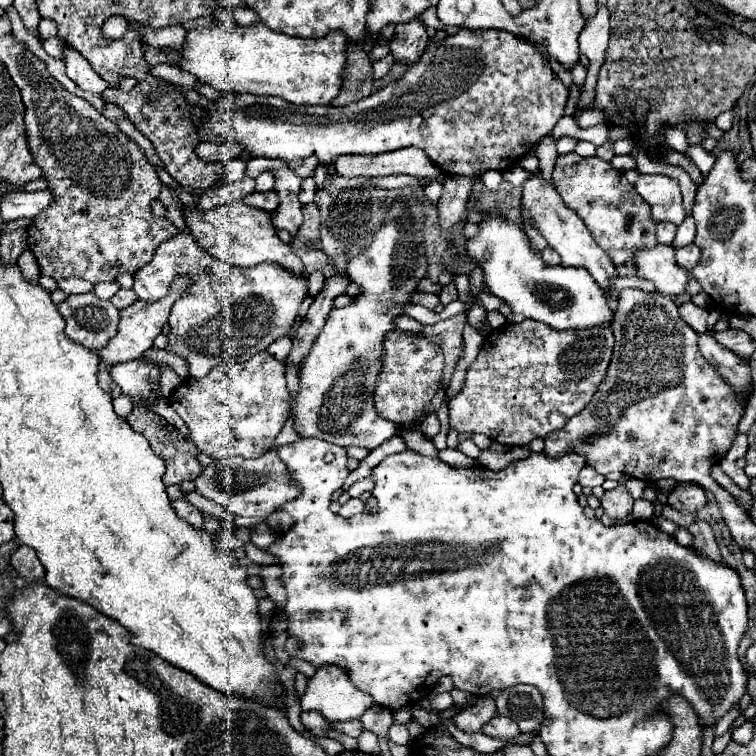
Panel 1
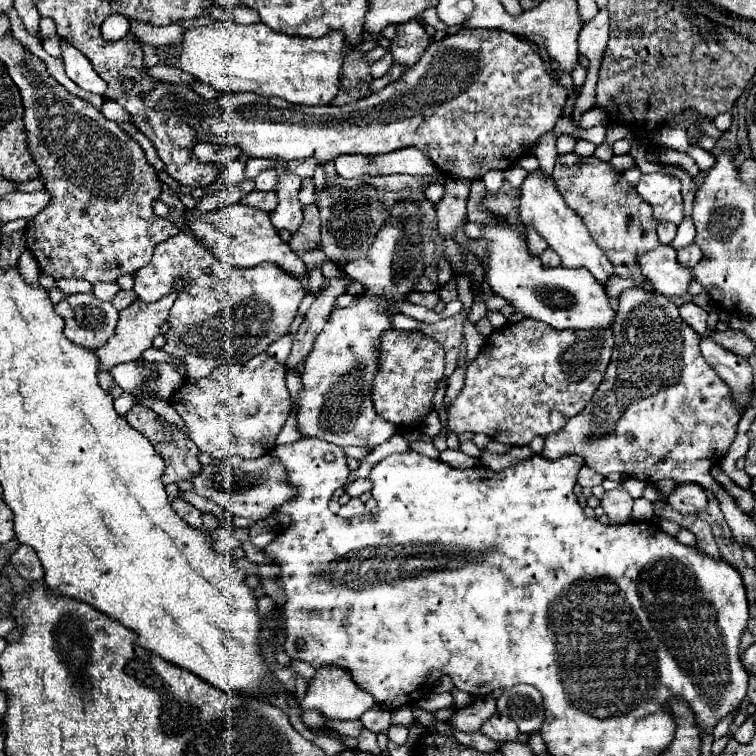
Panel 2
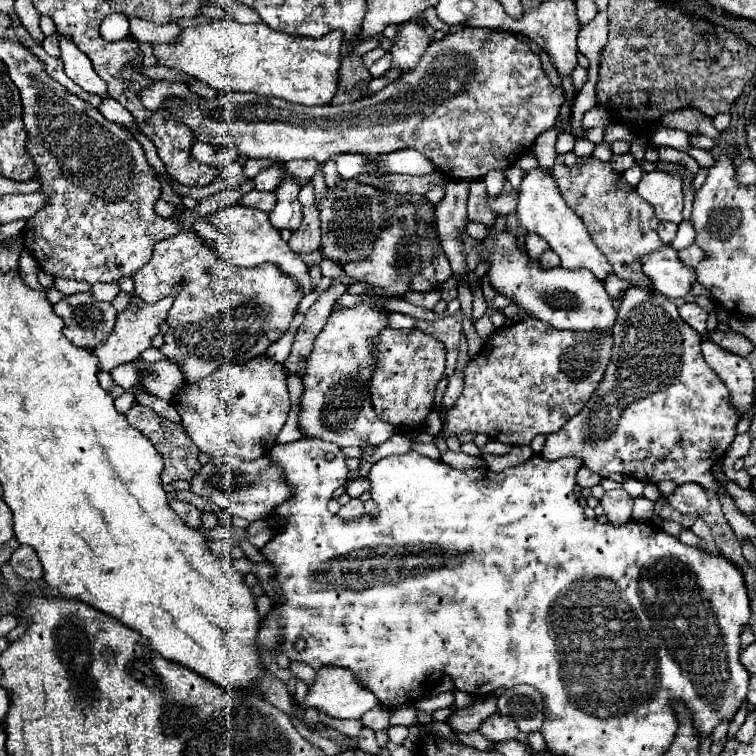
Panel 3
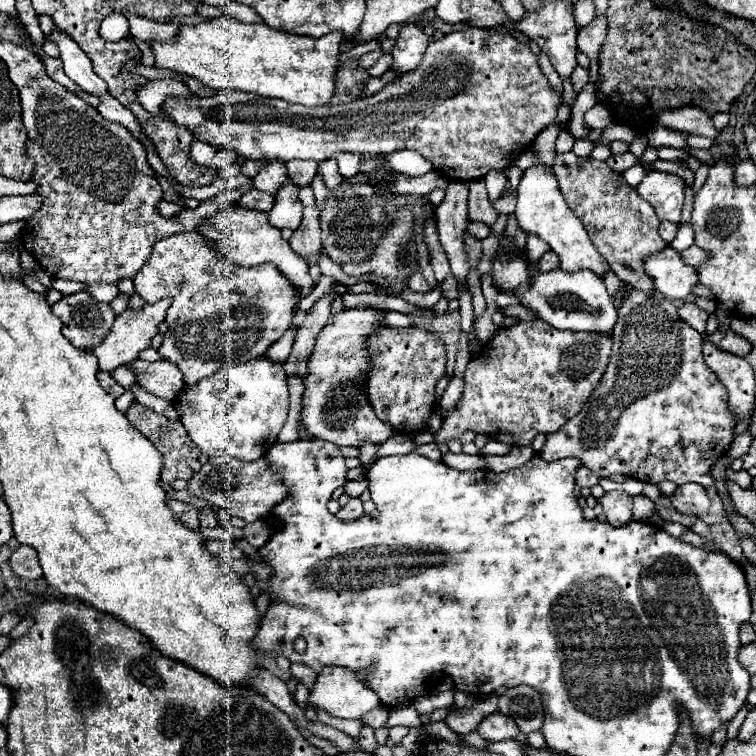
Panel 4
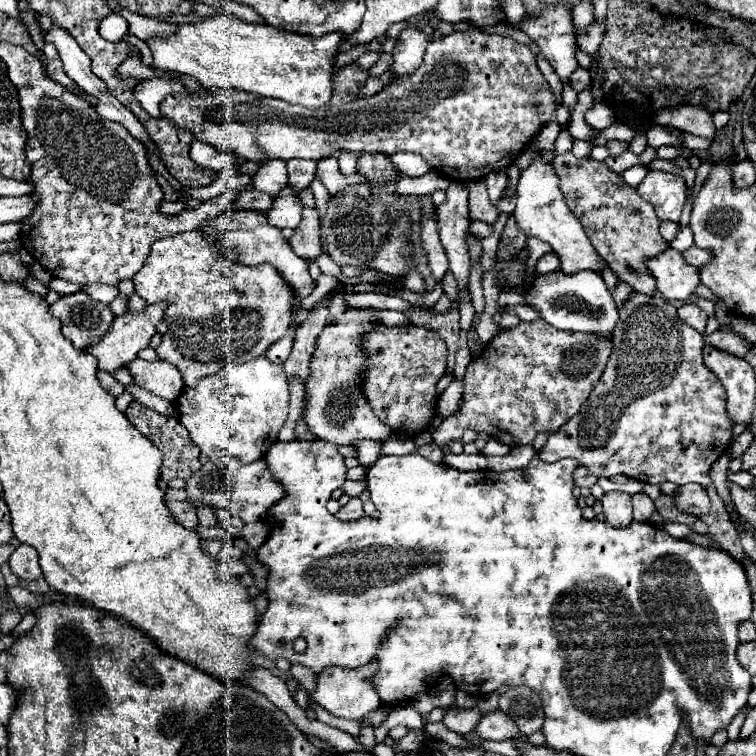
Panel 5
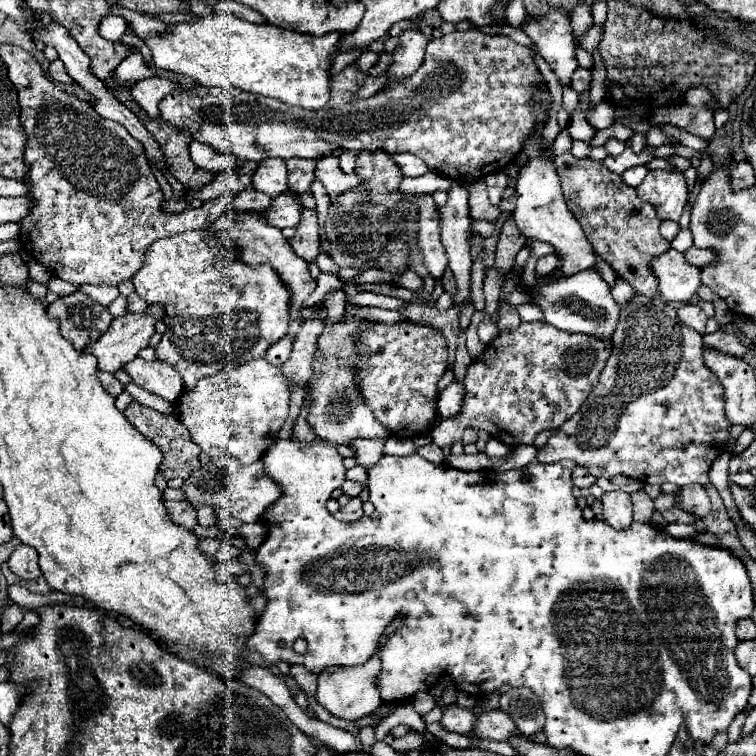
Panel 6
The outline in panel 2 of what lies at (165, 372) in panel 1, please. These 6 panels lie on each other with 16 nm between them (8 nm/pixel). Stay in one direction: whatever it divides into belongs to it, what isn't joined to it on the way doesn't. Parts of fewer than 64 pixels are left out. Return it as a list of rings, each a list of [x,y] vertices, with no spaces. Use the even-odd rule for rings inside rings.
[[[156,364],[154,368],[158,370],[158,380],[154,380],[154,384],[150,384],[150,388],[156,390],[156,394],[160,398],[168,400],[172,396],[172,392],[176,392],[176,388],[182,386],[184,378],[170,364]]]

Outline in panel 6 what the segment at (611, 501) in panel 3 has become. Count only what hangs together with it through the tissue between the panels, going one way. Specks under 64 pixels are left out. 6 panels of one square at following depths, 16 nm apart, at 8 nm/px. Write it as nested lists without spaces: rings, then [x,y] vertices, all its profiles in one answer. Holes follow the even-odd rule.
[[[616,490],[616,492],[606,492],[602,496],[602,506],[604,506],[604,518],[612,528],[624,530],[628,524],[632,524],[632,500],[630,494]]]

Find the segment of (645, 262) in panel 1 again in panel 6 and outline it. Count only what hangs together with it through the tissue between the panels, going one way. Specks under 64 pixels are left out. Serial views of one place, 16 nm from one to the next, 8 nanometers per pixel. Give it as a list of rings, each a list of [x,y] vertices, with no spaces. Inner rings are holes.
[[[674,248],[652,260],[652,274],[658,278],[660,294],[670,302],[688,302],[702,284],[700,268],[690,266]]]

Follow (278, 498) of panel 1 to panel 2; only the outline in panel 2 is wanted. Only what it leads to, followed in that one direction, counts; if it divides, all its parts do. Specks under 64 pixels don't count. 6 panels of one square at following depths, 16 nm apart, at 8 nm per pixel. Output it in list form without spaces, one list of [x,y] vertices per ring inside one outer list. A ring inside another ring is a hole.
[[[292,412],[292,414],[288,416],[282,432],[280,432],[278,438],[276,438],[276,446],[278,446],[278,444],[286,444],[286,442],[294,442],[294,440],[298,440],[298,438],[300,438],[300,434],[296,432],[296,414]],[[272,450],[254,460],[244,460],[240,456],[214,460],[202,468],[202,472],[196,476],[196,480],[192,480],[192,484],[196,494],[206,496],[208,500],[216,502],[224,510],[232,512],[234,516],[244,516],[252,520],[268,518],[284,502],[296,496],[296,486],[288,484],[288,474],[284,472],[280,460],[272,456]]]

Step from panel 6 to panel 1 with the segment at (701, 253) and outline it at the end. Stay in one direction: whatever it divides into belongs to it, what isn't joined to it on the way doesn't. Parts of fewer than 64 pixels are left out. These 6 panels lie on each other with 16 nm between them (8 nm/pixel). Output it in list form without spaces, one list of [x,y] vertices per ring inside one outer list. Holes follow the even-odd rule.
[[[688,244],[684,248],[674,248],[674,256],[676,256],[676,264],[684,270],[692,270],[696,266],[696,262],[700,260],[700,250],[696,248],[696,244]]]

